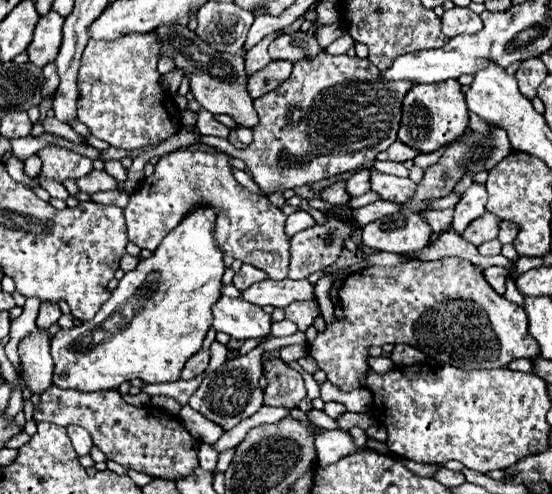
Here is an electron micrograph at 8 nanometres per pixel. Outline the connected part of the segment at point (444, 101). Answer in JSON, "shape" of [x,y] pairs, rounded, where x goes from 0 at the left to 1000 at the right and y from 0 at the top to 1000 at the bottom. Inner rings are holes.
{"shape":[[[810,162],[795,170],[752,170],[730,202],[730,239],[723,259],[723,283],[763,312],[788,308],[824,279],[832,279],[850,255],[842,194],[828,162]]]}

